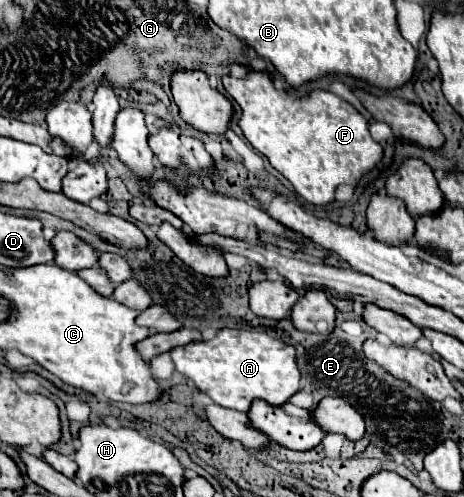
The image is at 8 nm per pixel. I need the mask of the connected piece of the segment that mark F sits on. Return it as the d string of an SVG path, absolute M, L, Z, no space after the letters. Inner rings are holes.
M249 69L245 77L223 75L223 85L241 107L237 123L245 139L313 205L331 203L337 185L357 185L359 177L383 157L381 145L369 135L367 119L351 103L331 91L315 89L305 97L287 95L275 89L267 73L253 69Z

